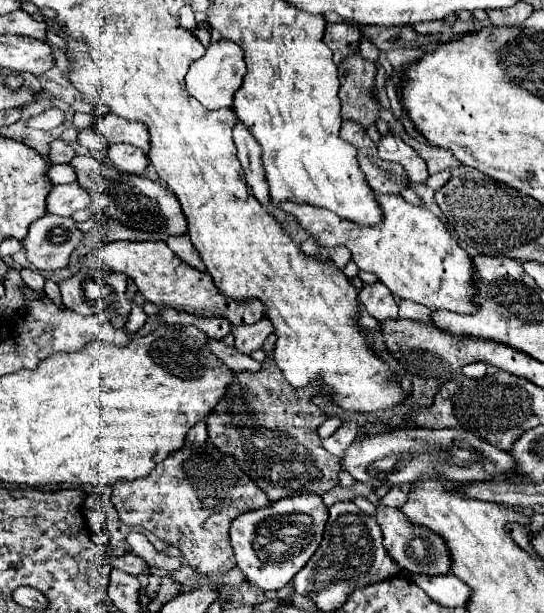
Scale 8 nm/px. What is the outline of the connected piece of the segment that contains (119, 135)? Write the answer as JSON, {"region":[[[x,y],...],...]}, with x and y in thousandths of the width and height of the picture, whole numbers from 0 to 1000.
{"region":[[[211,184],[178,191],[171,210],[200,233],[241,233],[274,250],[274,214],[259,197],[233,197]]]}

